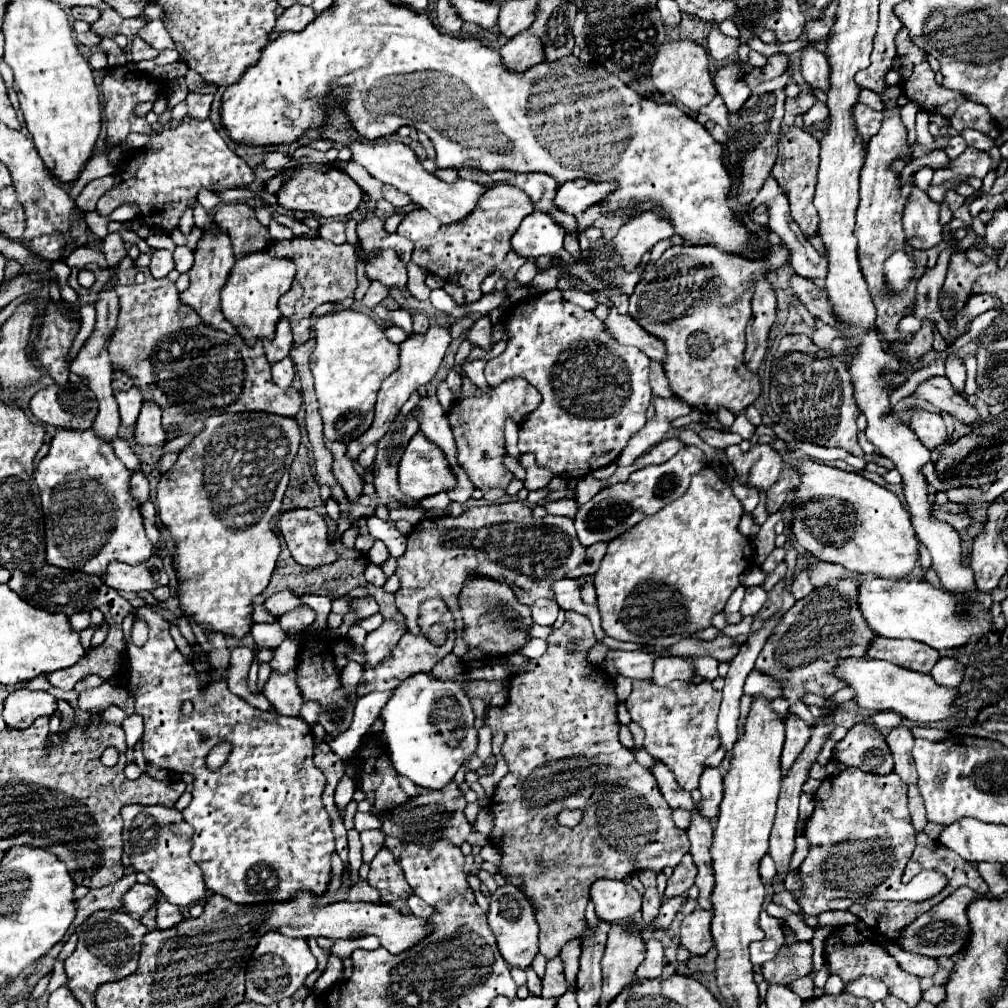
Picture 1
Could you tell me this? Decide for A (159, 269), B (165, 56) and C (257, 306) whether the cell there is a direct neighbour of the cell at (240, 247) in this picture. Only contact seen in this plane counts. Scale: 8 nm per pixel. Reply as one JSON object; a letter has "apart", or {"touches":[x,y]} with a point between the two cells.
{"A":"apart","B":"apart","C":{"touches":[250,254]}}

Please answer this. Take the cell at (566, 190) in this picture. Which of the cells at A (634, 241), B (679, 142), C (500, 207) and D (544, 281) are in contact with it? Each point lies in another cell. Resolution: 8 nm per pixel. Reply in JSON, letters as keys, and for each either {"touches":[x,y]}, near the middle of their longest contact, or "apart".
{"A":"apart","B":{"touches":[613,191]},"C":"apart","D":"apart"}

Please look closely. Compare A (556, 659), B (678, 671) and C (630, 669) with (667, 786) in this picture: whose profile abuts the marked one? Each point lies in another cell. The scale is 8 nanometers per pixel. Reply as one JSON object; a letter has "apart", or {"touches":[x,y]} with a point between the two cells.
{"A":{"touches":[660,791]},"B":"apart","C":"apart"}

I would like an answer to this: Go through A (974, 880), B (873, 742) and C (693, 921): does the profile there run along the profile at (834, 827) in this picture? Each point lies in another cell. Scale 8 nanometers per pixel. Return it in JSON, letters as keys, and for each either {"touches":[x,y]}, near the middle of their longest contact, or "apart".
{"A":{"touches":[909,858]},"B":{"touches":[869,771]},"C":"apart"}

